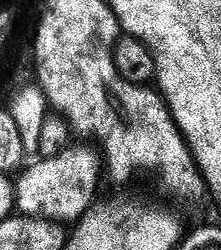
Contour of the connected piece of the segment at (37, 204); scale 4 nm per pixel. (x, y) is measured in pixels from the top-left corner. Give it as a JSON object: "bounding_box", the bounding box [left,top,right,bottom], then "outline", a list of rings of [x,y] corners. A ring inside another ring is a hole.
{"bounding_box":[16,147,101,225],"outline":[[[69,147],[38,161],[18,176],[19,181],[16,180],[16,210],[26,218],[43,218],[61,225],[78,222],[94,204],[99,181],[101,185],[98,158],[96,161],[91,154]]]}

